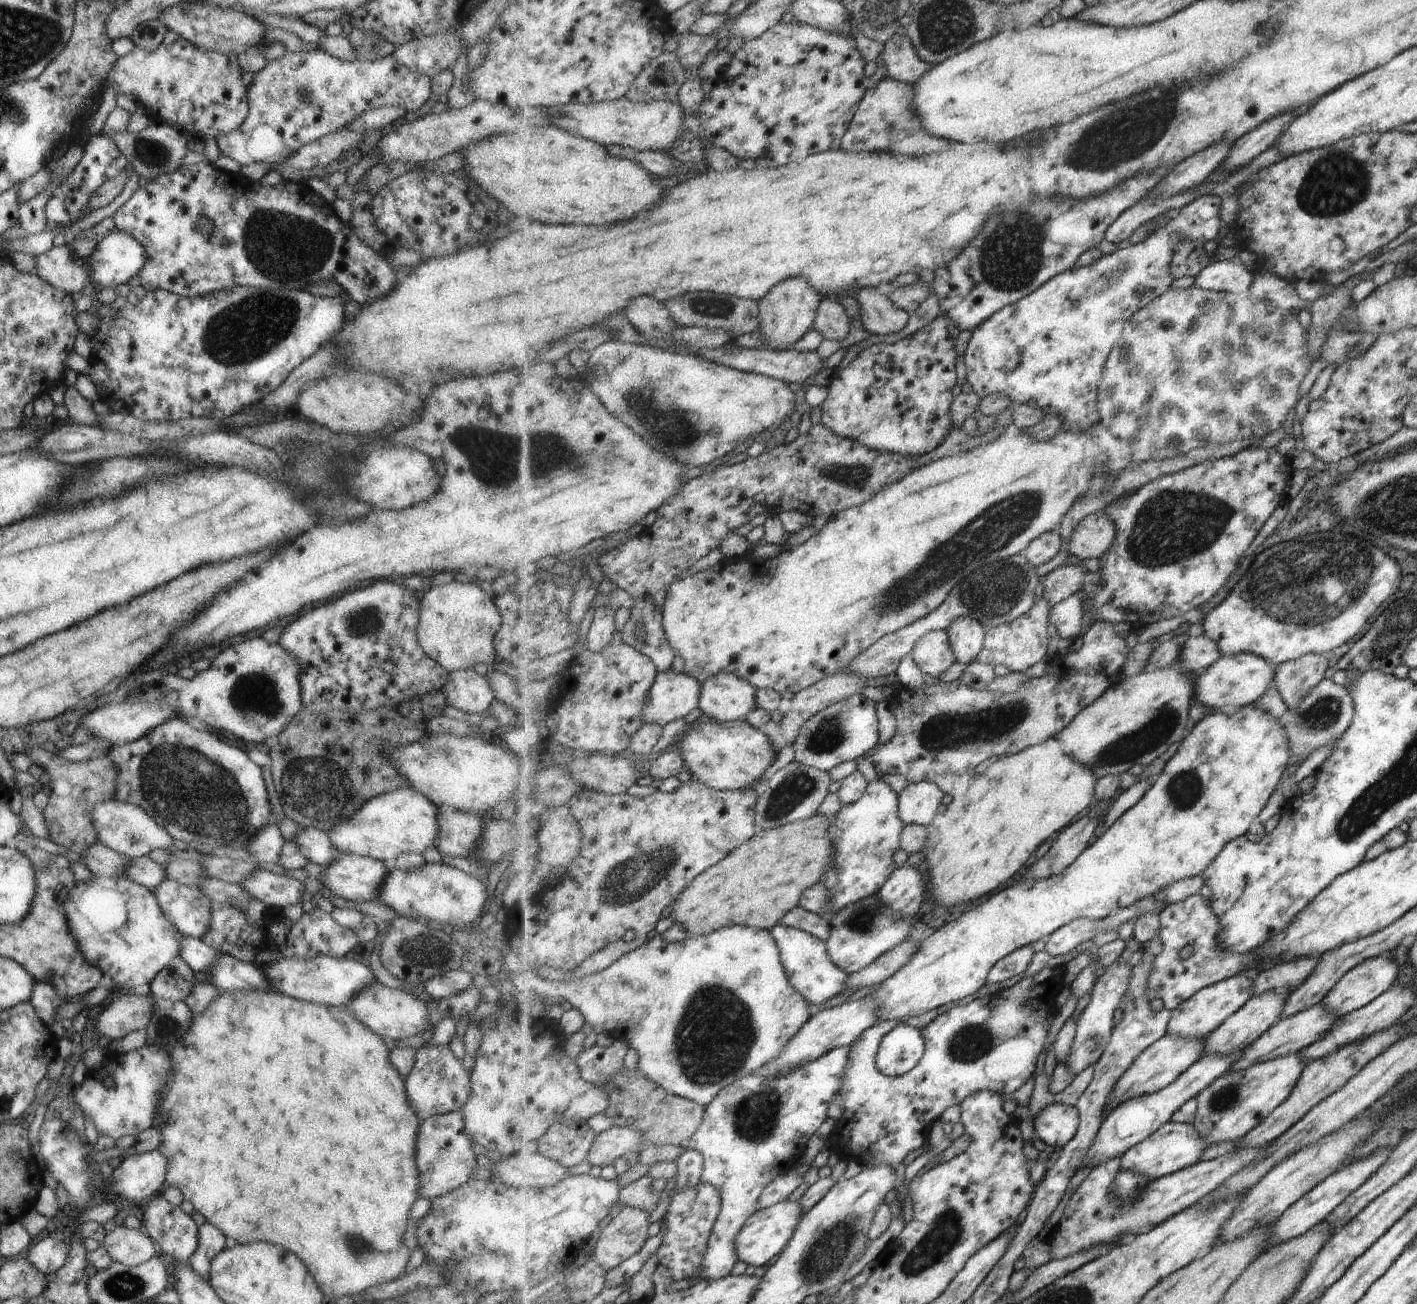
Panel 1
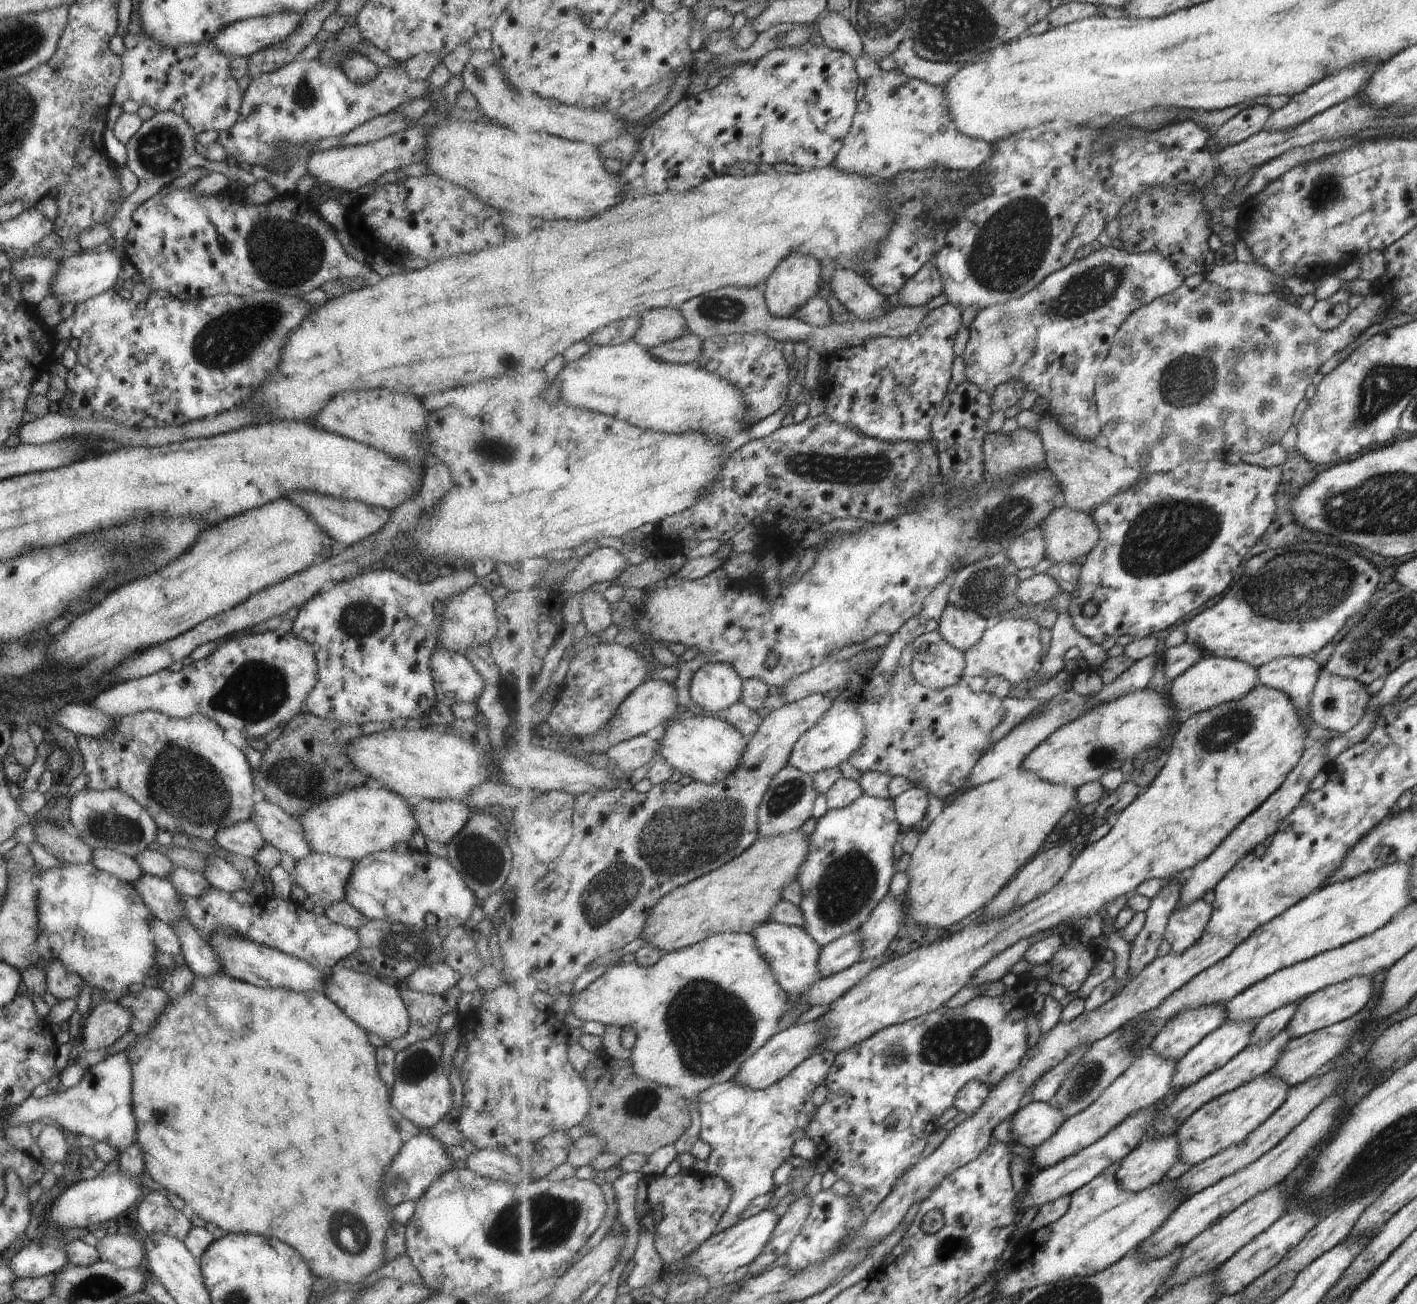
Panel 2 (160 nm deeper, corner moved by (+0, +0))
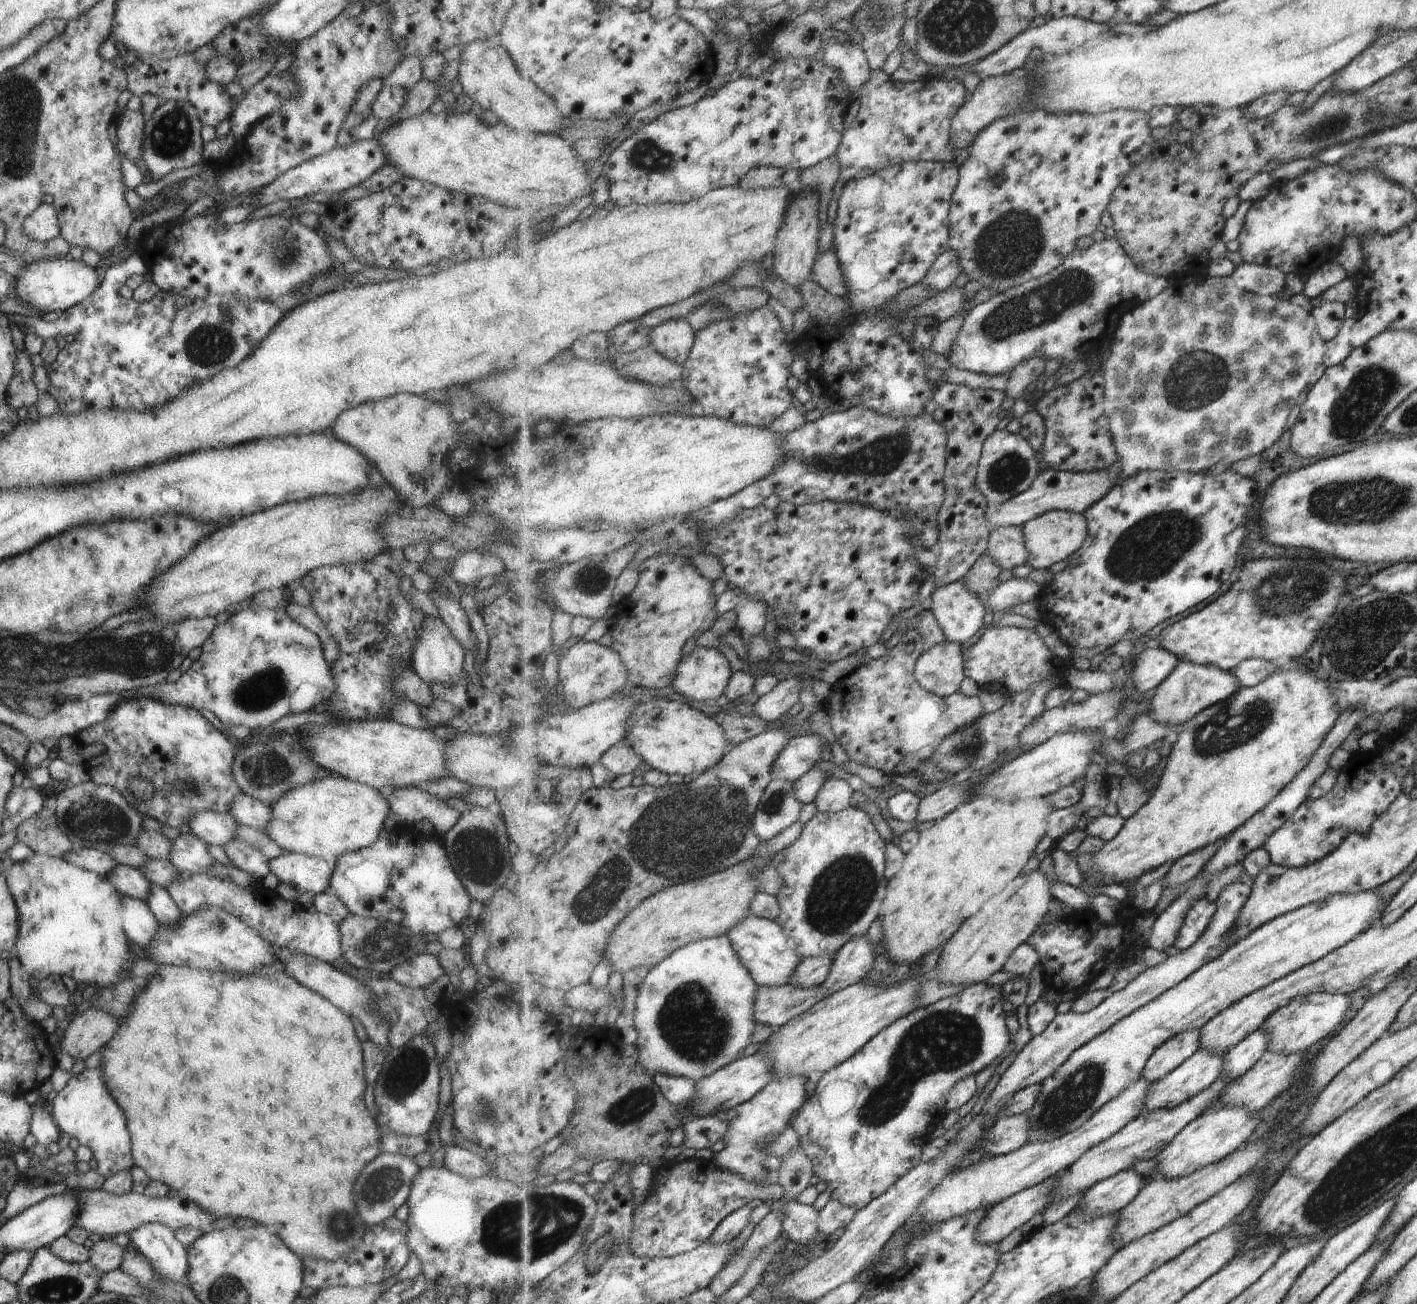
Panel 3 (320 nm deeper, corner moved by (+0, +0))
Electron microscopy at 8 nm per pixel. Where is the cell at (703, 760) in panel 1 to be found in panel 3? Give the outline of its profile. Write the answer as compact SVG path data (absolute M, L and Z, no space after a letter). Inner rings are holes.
M656 693L652 701L641 703L634 710L625 741L629 741L641 760L651 768L675 776L687 776L693 772L701 774L717 765L732 747L727 744L719 722L687 704L666 700L661 693Z

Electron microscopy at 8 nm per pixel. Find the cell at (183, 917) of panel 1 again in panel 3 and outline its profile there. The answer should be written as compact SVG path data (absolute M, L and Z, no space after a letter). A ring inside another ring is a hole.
M115 865L105 876L123 897L144 900L150 882L143 873L127 865Z

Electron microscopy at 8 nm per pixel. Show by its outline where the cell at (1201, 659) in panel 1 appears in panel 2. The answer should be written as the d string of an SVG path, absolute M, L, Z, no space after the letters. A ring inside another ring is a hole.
M1185 641L1183 644L1169 647L1164 652L1165 656L1164 670L1165 678L1169 681L1174 681L1180 677L1188 668L1196 665L1202 656L1203 650L1196 644Z

